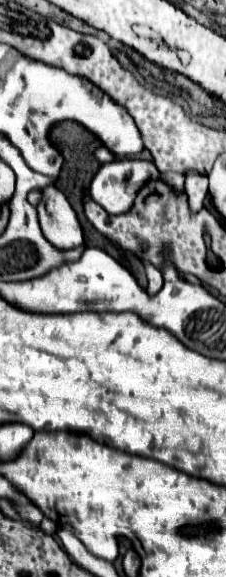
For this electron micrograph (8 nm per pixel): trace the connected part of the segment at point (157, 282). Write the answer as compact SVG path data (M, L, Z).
M143 259L143 265L145 265L145 273L147 273L147 279L149 279L149 285L151 285L151 289L147 289L147 291L149 291L149 295L155 295L155 293L163 287L163 275L161 275L161 271L159 271L153 263L149 263L147 259Z

